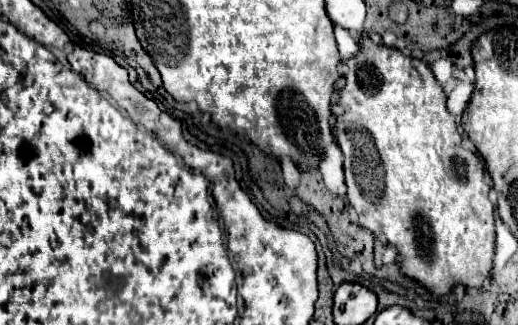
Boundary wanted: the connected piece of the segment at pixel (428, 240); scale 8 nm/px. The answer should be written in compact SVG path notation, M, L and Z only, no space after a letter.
M364 37L360 41L360 45L362 45L360 57L352 57L350 61L346 61L346 67L348 67L348 73L344 75L346 85L340 89L340 105L342 105L344 113L336 119L336 141L338 141L338 147L342 149L342 155L344 155L344 173L346 173L346 185L348 185L348 201L352 201L352 207L358 213L358 223L362 227L366 227L374 235L384 235L386 245L396 247L398 255L402 257L400 259L400 273L410 277L410 279L414 279L414 281L418 281L432 295L448 295L456 285L482 289L484 279L492 273L494 237L496 237L496 231L494 231L494 205L488 199L490 187L484 181L484 169L482 169L478 157L462 147L462 137L458 133L458 125L456 125L454 117L450 115L450 111L446 109L446 95L444 95L442 87L436 83L432 69L428 69L428 65L424 61L408 57L408 55L404 55L398 49L392 49L392 47L386 47L386 45L376 45L368 37Z

